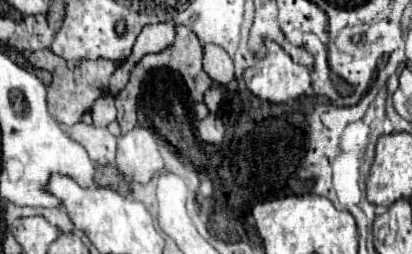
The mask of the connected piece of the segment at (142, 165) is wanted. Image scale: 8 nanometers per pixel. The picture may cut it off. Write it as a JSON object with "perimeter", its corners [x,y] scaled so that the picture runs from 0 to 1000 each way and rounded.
{"perimeter":[[[340,492],[296,531],[286,555],[282,642],[286,673],[306,705],[359,720],[374,697],[374,681],[383,681],[398,657],[379,531]]]}

